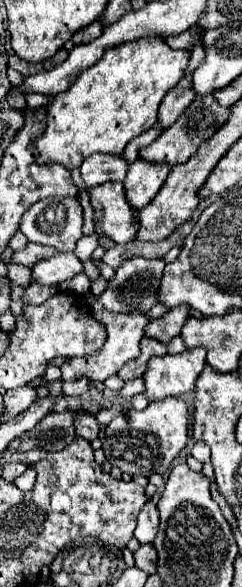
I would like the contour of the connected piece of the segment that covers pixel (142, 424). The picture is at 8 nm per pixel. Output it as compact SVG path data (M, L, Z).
M162 399L156 403L150 403L144 411L130 409L124 415L116 415L102 437L102 451L112 463L112 467L118 467L122 473L130 475L168 475L172 467L172 459L184 449L188 441L188 405L182 399Z

